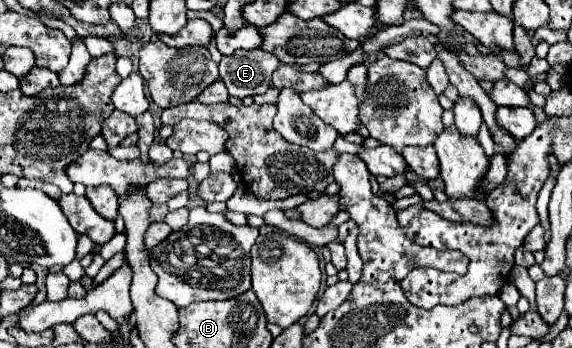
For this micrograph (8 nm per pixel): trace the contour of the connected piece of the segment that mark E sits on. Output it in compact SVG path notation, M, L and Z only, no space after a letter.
M259 49L259 51L235 51L227 55L219 63L219 73L223 83L233 97L249 97L265 93L271 87L271 75L279 67L279 59L275 55Z

